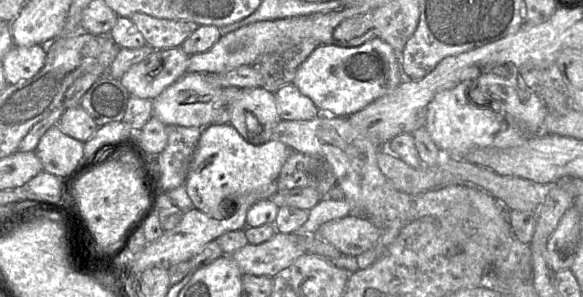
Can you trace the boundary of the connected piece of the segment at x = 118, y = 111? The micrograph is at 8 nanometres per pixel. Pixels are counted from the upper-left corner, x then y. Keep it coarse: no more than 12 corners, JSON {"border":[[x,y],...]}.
{"border":[[104,74],[80,106],[100,127],[123,120],[130,96]]}

